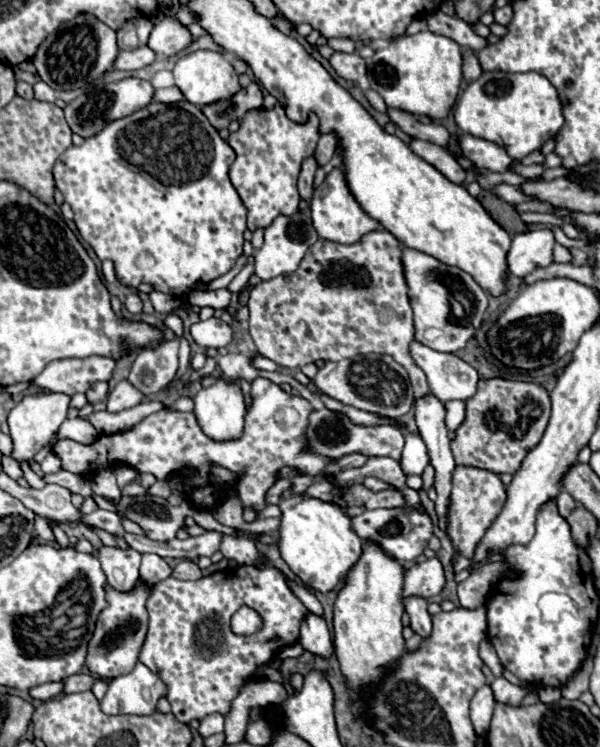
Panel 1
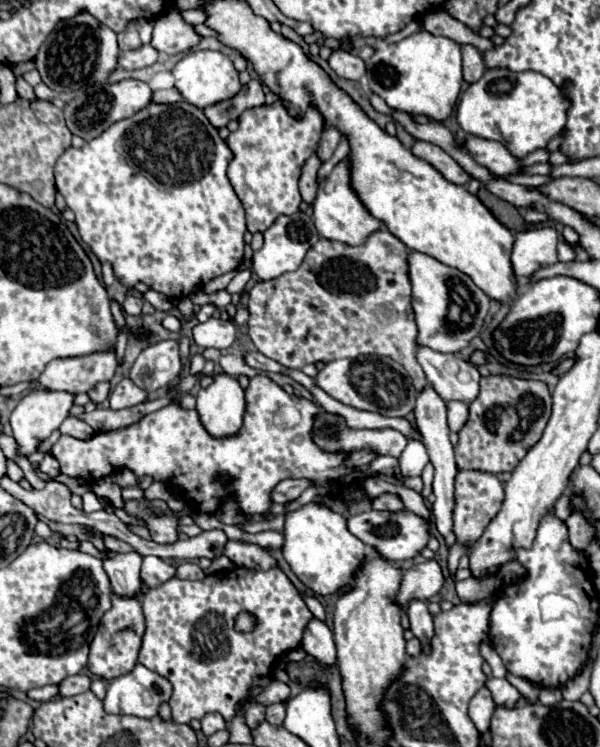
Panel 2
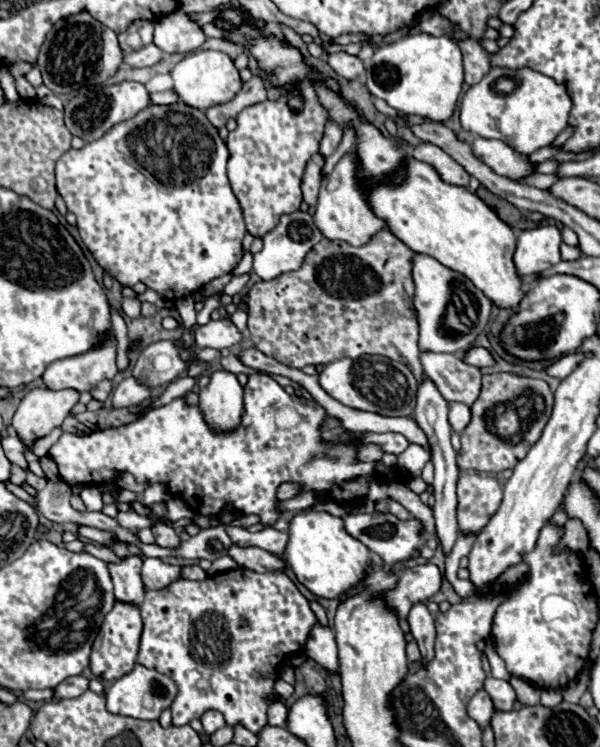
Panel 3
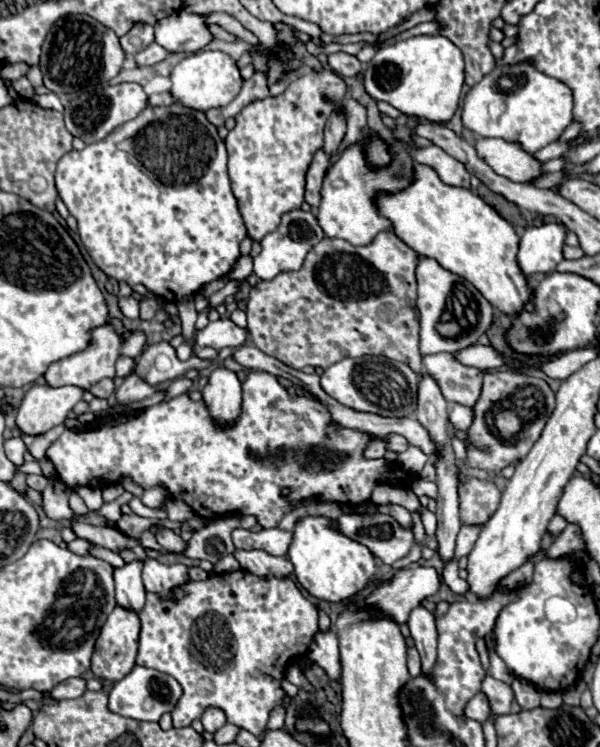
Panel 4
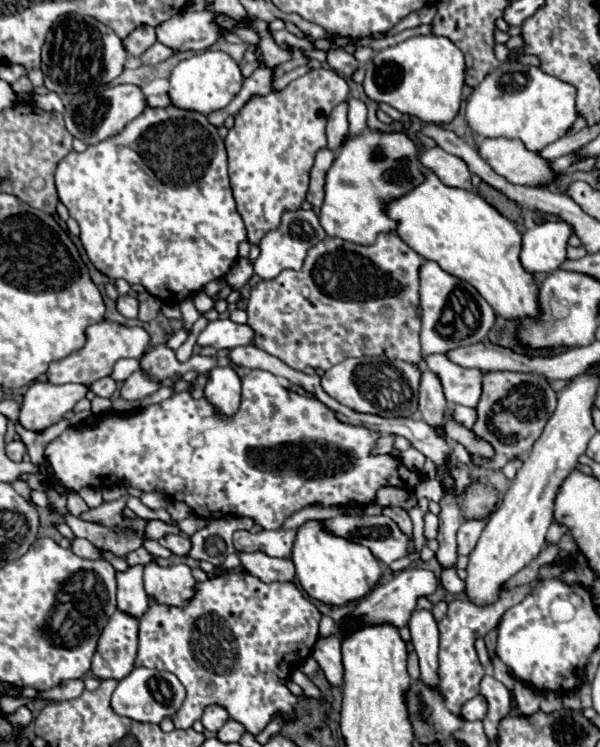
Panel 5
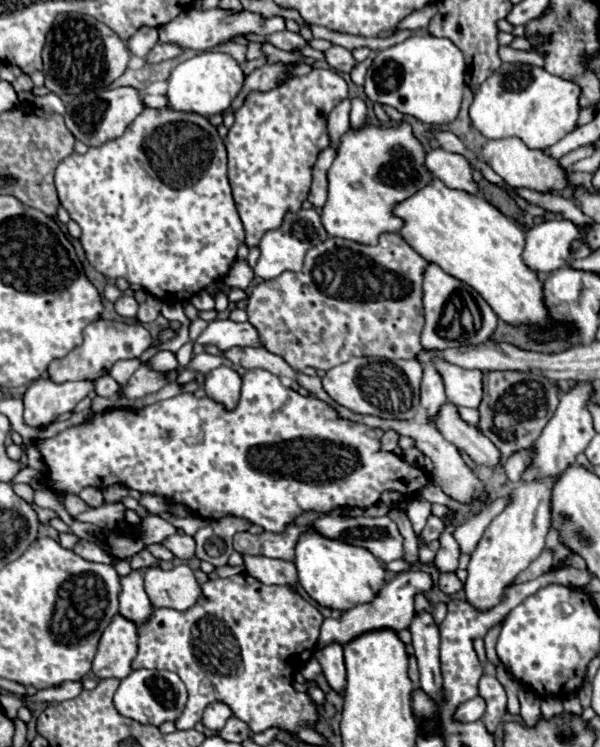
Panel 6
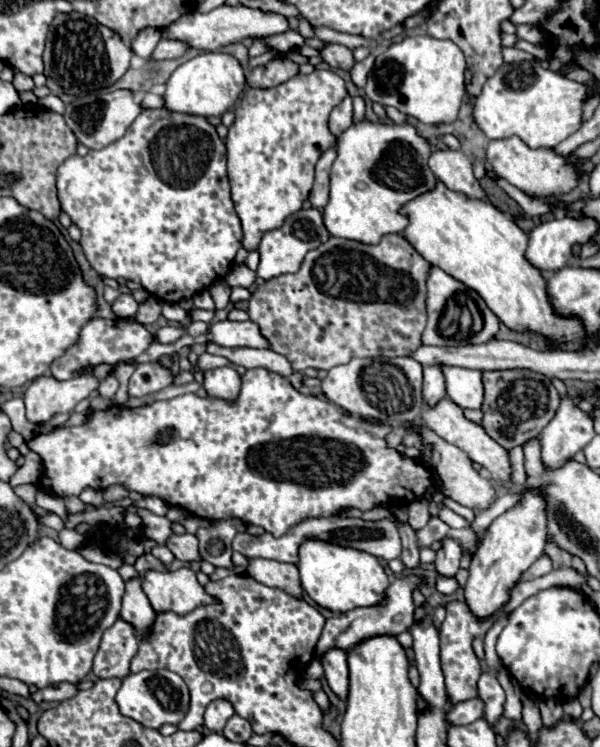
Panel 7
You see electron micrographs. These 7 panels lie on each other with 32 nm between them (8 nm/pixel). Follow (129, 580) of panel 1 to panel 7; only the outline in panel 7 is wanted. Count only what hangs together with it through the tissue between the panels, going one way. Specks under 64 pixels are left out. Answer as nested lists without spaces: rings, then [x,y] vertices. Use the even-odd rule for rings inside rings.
[[[140,576],[124,580],[124,586],[126,586],[126,590],[122,596],[120,616],[124,620],[128,620],[136,628],[138,638],[142,638],[146,634],[146,630],[152,626],[156,612],[150,606],[150,600],[146,598],[146,594],[142,590],[142,578]]]

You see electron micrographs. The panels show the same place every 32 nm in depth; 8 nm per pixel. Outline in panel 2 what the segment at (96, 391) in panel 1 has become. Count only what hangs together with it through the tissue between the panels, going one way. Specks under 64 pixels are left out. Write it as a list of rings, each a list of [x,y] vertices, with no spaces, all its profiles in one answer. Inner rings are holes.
[[[100,382],[100,384],[96,384],[96,386],[88,392],[88,396],[90,396],[92,402],[100,404],[100,402],[104,402],[104,400],[108,398],[108,392],[110,392],[110,384],[108,384],[108,382]]]

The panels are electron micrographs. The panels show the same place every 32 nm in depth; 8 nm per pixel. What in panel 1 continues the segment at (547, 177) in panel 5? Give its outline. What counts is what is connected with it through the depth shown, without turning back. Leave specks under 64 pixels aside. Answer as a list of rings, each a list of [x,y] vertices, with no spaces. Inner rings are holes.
[[[470,134],[458,136],[458,146],[462,150],[462,156],[468,158],[480,170],[486,168],[492,172],[506,172],[508,166],[514,162],[498,144],[480,140]]]

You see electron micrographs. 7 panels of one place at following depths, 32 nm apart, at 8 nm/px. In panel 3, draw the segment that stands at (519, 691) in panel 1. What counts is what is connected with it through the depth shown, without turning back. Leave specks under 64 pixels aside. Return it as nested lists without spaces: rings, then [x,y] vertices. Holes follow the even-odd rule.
[[[488,676],[484,682],[486,692],[492,696],[494,708],[504,708],[504,710],[512,710],[514,702],[516,702],[516,690],[506,682],[506,680],[498,680]]]

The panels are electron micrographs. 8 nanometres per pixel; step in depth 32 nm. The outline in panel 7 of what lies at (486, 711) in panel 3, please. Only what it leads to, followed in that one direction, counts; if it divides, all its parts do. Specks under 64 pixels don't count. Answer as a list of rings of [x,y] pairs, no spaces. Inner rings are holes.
[[[472,698],[452,706],[446,714],[446,720],[448,724],[470,724],[482,718],[482,714],[484,714],[484,702],[480,698]]]

